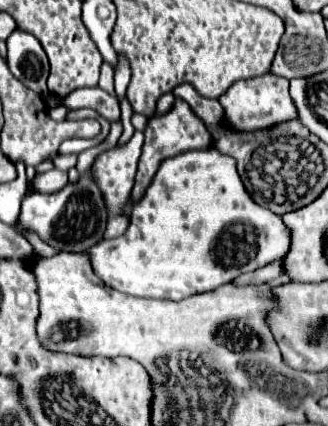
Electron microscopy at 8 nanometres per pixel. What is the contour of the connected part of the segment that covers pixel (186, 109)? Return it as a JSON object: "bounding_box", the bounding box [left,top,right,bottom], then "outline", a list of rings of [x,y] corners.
{"bounding_box":[132,99,212,203],"outline":[[[182,99],[174,101],[174,107],[164,113],[164,115],[154,115],[150,117],[146,131],[144,131],[144,145],[142,145],[142,155],[138,161],[138,171],[136,171],[136,179],[134,179],[134,189],[132,189],[132,203],[140,201],[140,197],[144,195],[144,191],[148,189],[148,185],[152,183],[160,163],[168,157],[186,153],[186,151],[200,151],[200,149],[208,149],[212,147],[212,133],[208,131],[206,123],[190,109],[190,105]]]}

